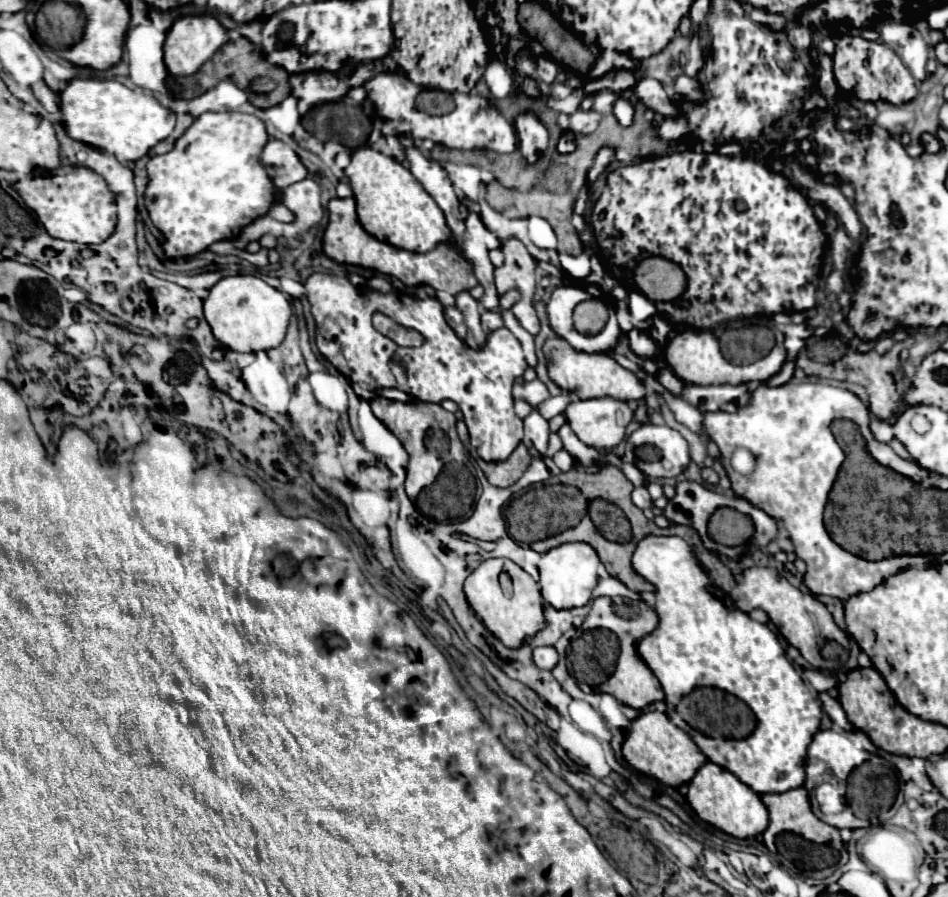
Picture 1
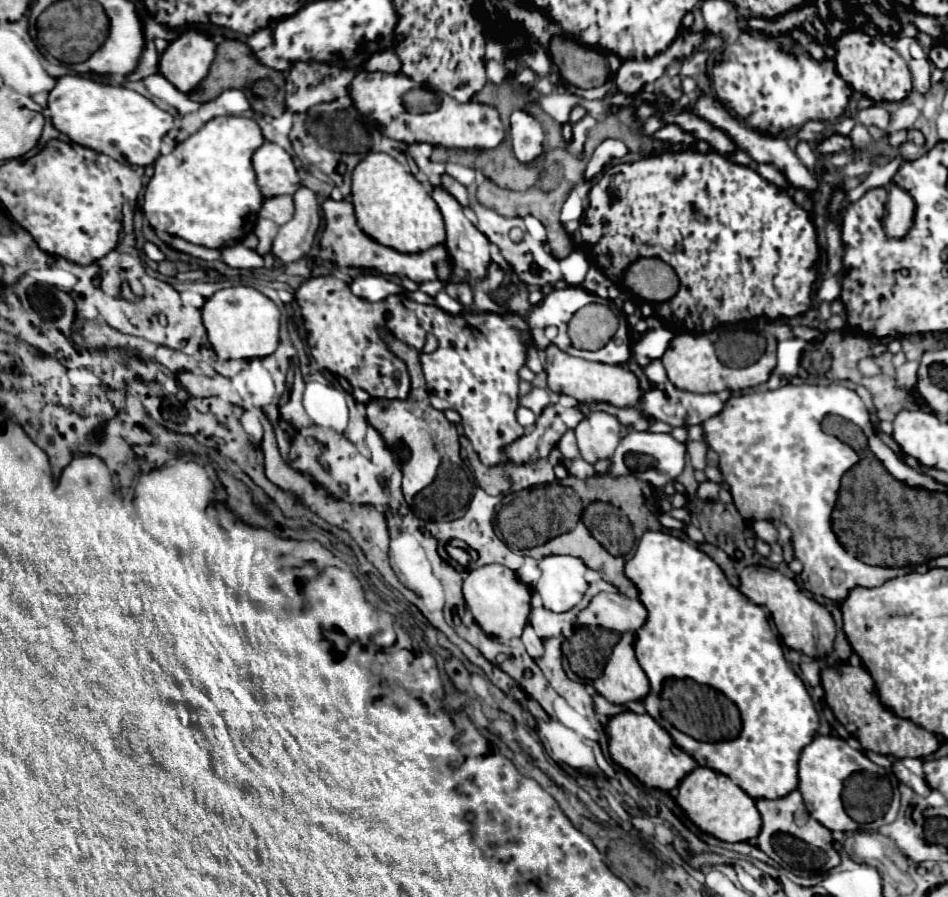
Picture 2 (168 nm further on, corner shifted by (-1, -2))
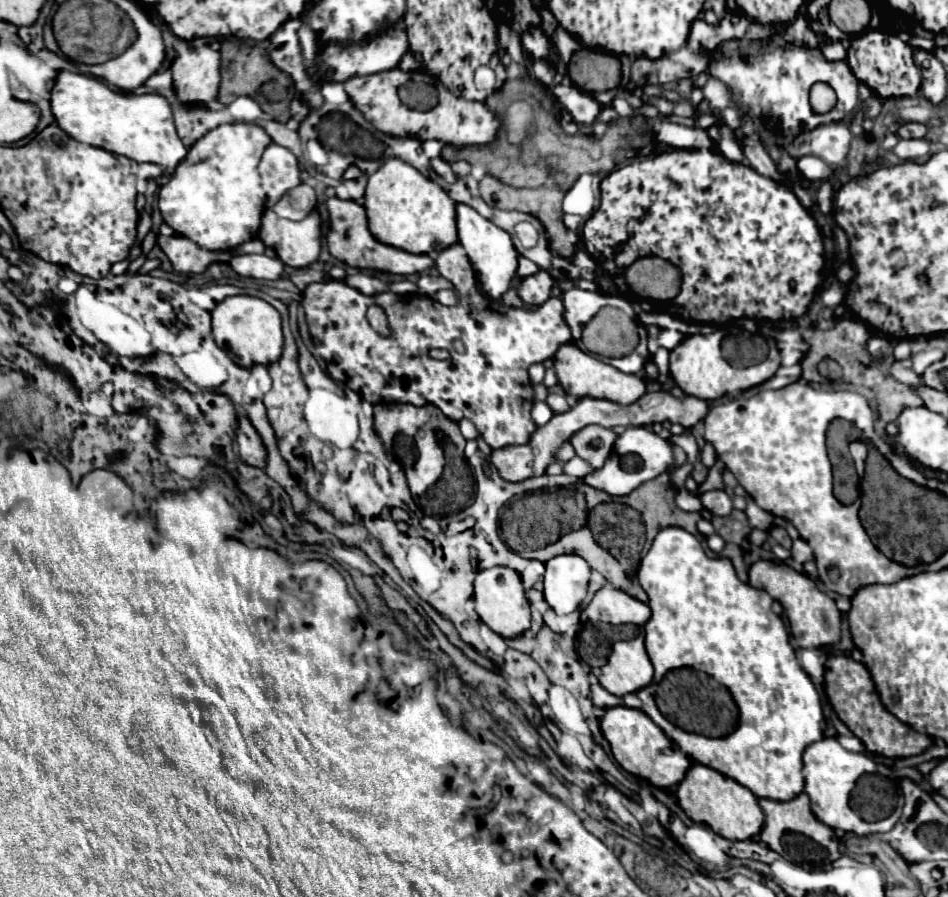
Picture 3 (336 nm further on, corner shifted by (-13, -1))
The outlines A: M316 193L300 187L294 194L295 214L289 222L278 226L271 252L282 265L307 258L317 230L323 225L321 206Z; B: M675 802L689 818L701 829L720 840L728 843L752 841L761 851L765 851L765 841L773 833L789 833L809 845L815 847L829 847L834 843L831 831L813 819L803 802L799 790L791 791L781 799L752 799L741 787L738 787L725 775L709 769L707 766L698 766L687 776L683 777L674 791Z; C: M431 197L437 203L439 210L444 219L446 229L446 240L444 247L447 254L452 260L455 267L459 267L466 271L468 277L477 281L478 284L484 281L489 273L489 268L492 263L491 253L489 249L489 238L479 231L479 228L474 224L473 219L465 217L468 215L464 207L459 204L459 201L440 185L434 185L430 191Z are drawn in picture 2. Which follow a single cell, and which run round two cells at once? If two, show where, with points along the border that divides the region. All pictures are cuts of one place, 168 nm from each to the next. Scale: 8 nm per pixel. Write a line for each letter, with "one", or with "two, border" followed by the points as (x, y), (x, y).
A: one
B: two, border (755, 800), (754, 806), (760, 816), (761, 826), (754, 842)
C: one

